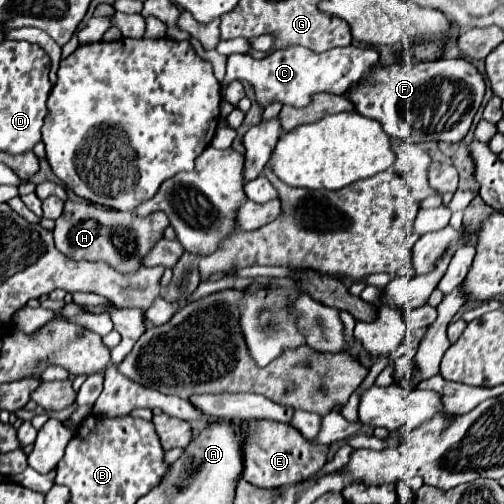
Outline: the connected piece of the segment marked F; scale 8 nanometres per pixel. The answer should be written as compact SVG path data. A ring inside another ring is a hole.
M439 59L431 63L415 63L413 67L391 65L373 71L369 79L373 79L373 83L359 83L345 93L355 103L355 109L361 115L379 121L389 137L405 141L415 133L415 143L461 141L485 95L483 75L465 59Z

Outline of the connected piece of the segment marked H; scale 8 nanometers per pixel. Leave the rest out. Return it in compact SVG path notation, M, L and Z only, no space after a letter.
M65 201L65 211L55 223L55 247L69 259L105 261L121 273L131 273L141 267L141 259L149 253L155 241L163 237L163 229L169 225L169 219L161 211L139 217L135 213L121 213L95 205L75 205L73 201Z

